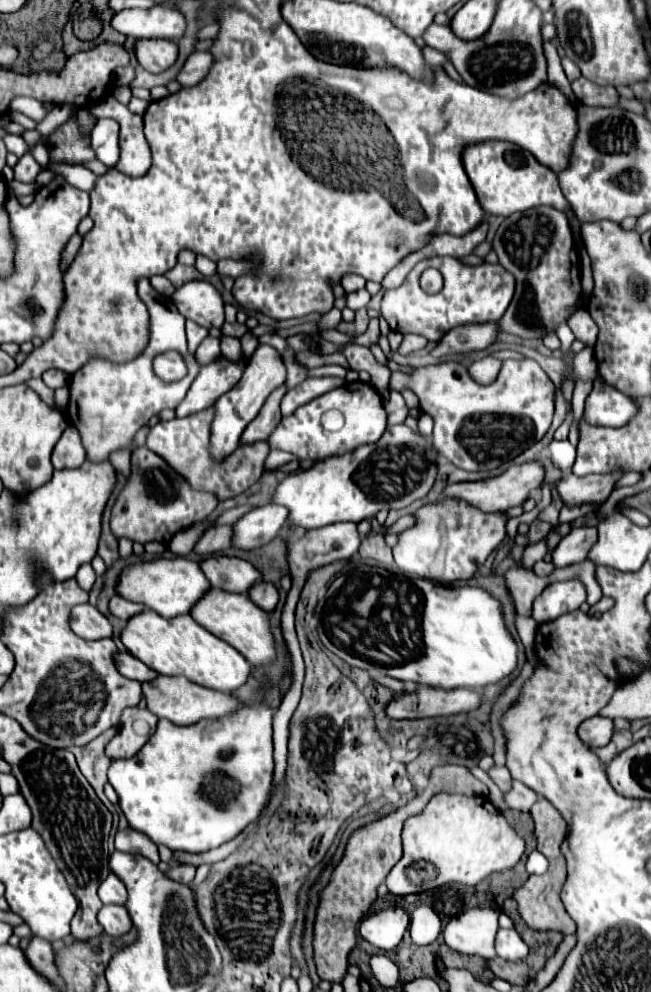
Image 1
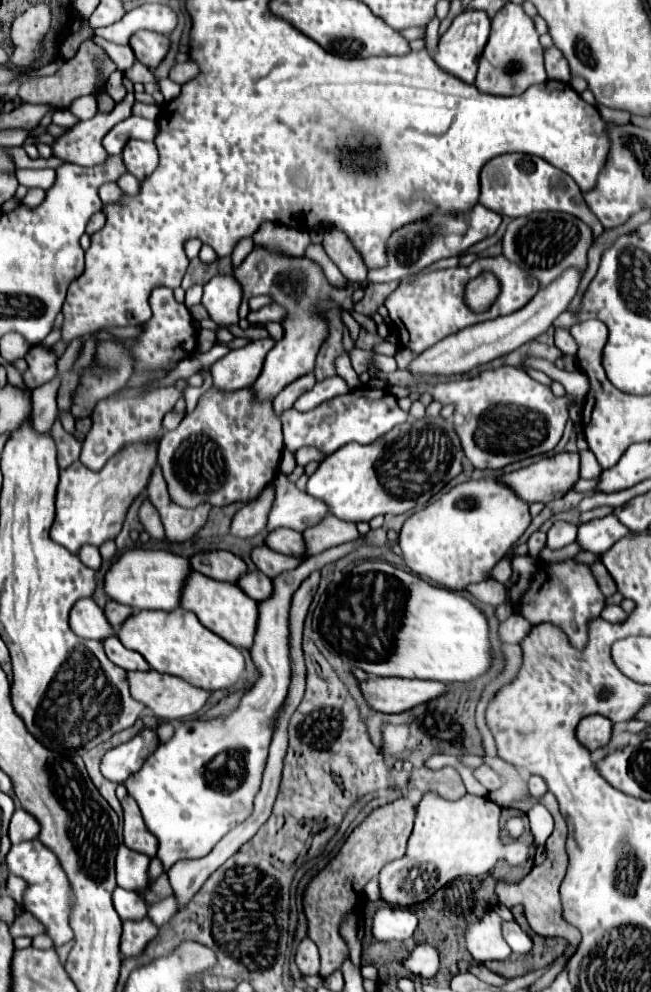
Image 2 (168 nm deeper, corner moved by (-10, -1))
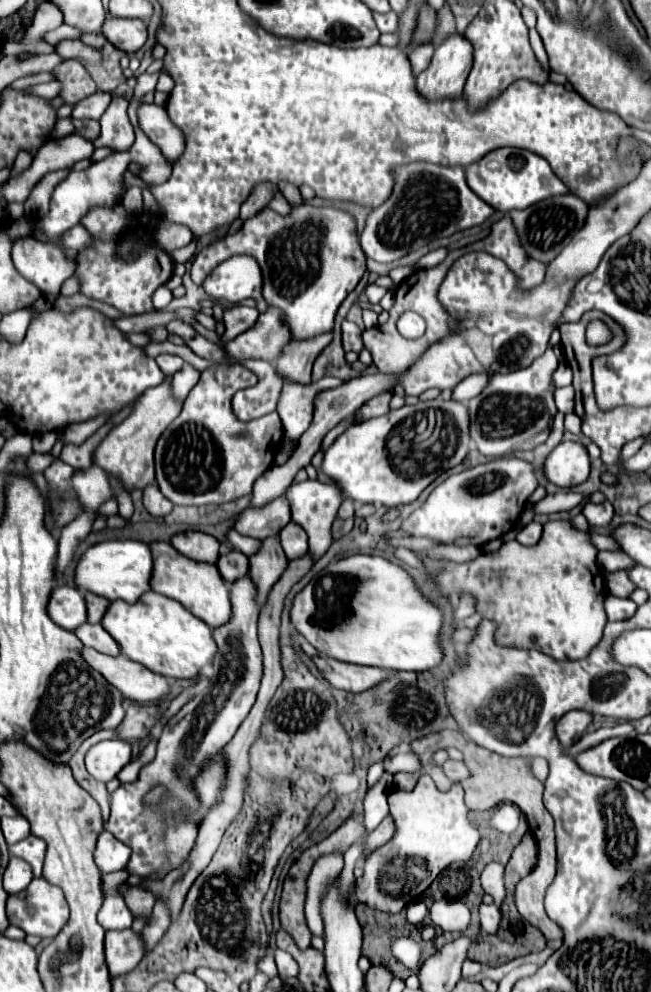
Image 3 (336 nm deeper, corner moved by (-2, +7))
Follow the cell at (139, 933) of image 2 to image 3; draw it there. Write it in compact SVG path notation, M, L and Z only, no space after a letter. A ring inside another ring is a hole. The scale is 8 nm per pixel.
M133 929L107 931L105 935L105 959L111 975L123 975L131 971L145 955L145 941L141 933Z

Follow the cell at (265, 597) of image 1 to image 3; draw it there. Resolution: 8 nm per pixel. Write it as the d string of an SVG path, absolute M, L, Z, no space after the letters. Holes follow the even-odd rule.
M231 549L231 551L225 551L219 561L217 561L217 569L221 573L221 577L229 583L233 583L235 579L241 579L243 575L249 573L249 559L247 555L243 555L241 551L237 549Z

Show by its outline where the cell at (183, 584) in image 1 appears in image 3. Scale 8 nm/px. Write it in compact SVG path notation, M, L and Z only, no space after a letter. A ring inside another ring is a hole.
M105 541L87 549L77 565L75 583L79 591L91 591L109 601L123 599L127 603L135 603L143 593L151 591L151 571L153 571L153 555L147 543L141 541Z

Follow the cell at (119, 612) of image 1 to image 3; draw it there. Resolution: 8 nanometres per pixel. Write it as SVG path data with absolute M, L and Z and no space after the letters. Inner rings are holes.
M85 593L85 601L87 601L87 619L89 623L101 623L107 607L111 601L107 601L105 597L99 597L95 593Z

